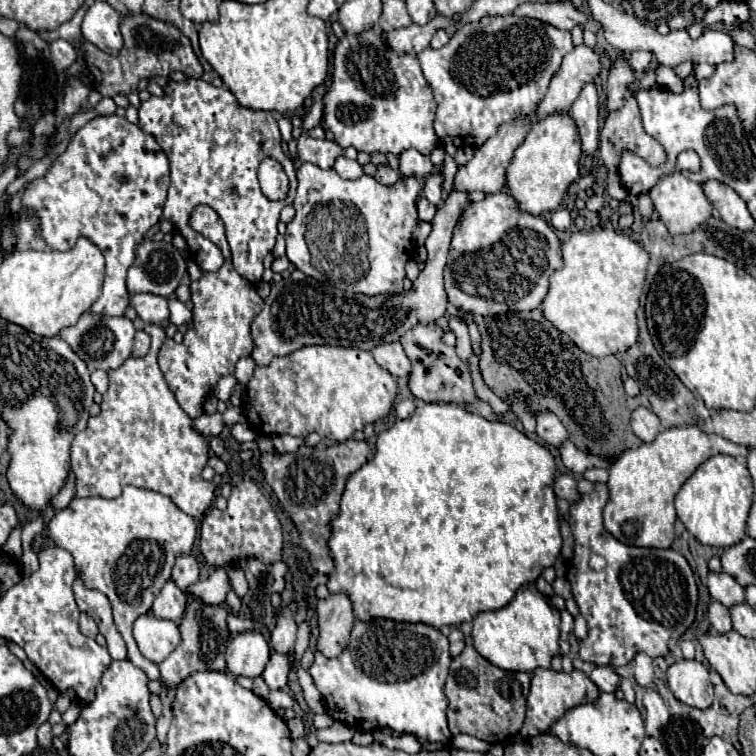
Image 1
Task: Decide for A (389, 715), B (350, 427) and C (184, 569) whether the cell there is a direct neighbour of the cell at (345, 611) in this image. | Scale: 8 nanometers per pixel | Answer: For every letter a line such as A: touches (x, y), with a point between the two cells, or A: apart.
A: touches (343, 649)
B: apart
C: apart

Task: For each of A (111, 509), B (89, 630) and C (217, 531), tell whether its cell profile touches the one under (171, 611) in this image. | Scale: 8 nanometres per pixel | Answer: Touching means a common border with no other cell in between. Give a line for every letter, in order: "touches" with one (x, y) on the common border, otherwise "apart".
A: touches (158, 594)
B: apart
C: apart

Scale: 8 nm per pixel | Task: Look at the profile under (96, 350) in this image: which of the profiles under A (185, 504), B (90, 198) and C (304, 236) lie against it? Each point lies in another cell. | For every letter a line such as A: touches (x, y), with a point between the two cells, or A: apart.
A: touches (118, 366)
B: touches (105, 315)
C: apart

